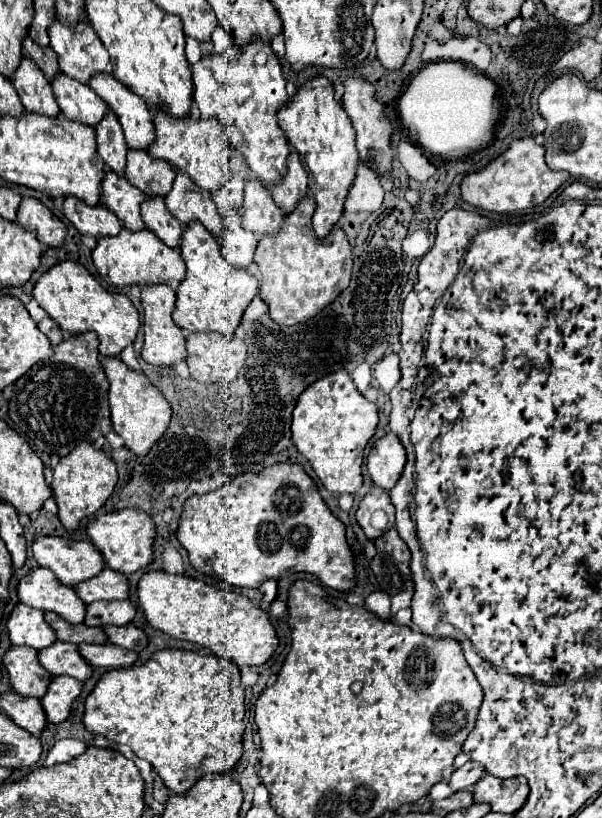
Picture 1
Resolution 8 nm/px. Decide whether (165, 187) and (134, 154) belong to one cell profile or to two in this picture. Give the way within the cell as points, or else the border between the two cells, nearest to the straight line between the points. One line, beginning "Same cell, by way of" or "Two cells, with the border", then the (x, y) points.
Same cell, by way of (165, 184), (148, 170), (146, 160)

